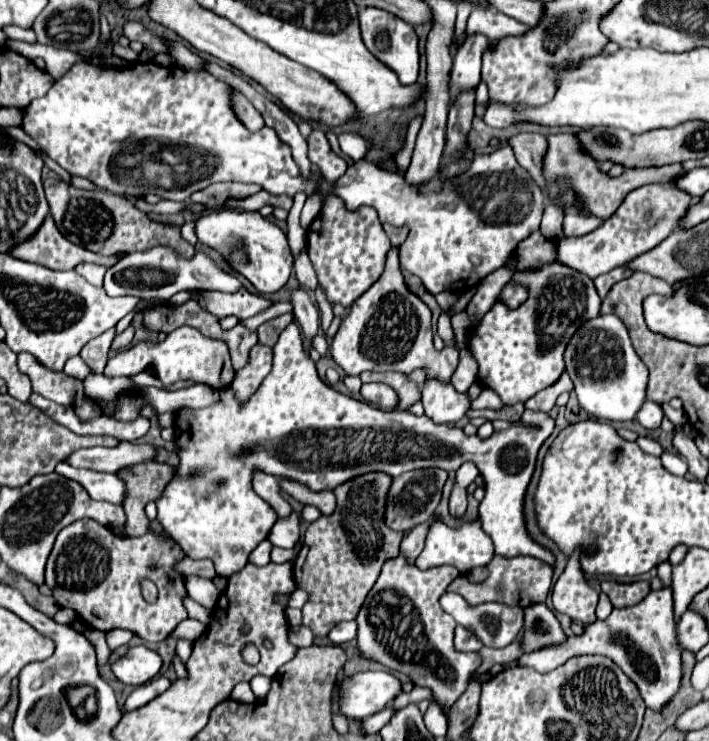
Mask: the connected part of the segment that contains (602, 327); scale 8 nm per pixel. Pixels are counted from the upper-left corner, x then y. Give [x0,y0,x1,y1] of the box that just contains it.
[564,314,648,422]

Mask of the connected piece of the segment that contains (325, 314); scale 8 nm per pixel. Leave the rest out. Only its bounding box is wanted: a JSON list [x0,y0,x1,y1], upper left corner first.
[318,300,334,333]

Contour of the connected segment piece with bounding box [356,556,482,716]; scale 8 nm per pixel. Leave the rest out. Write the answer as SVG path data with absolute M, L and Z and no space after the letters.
M404 556L388 560L356 616L360 656L406 674L416 686L430 688L444 716L448 716L452 704L466 692L468 680L482 664L478 652L460 652L454 648L456 622L438 602L442 590L458 574L452 566L420 570L416 564L408 564Z

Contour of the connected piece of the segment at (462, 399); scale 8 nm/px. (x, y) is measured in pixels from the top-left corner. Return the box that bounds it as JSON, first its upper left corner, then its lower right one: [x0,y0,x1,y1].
[422,380,470,424]

